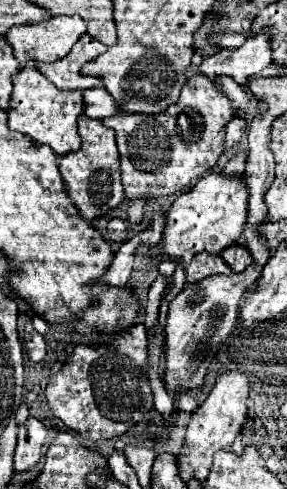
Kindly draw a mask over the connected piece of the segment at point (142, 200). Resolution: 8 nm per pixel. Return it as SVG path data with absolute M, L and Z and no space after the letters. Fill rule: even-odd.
M138 197L138 199L130 201L130 205L128 205L128 221L130 221L132 225L138 225L138 223L144 219L144 205L146 205L148 201L150 201L150 199L146 199L146 197Z

